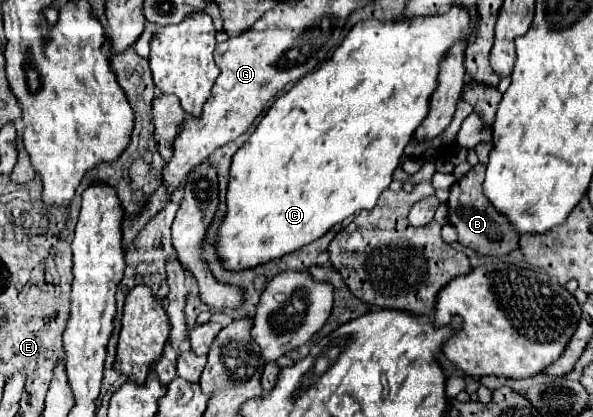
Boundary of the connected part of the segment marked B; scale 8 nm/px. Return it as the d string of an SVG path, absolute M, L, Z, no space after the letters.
M479 163L475 167L471 167L471 171L451 187L449 201L447 201L447 219L457 229L457 241L463 247L477 251L479 255L503 257L509 251L517 249L519 235L513 229L513 225L507 221L507 217L501 215L499 211L495 211L493 205L483 195L483 189L481 189L483 177L485 177L485 165Z

